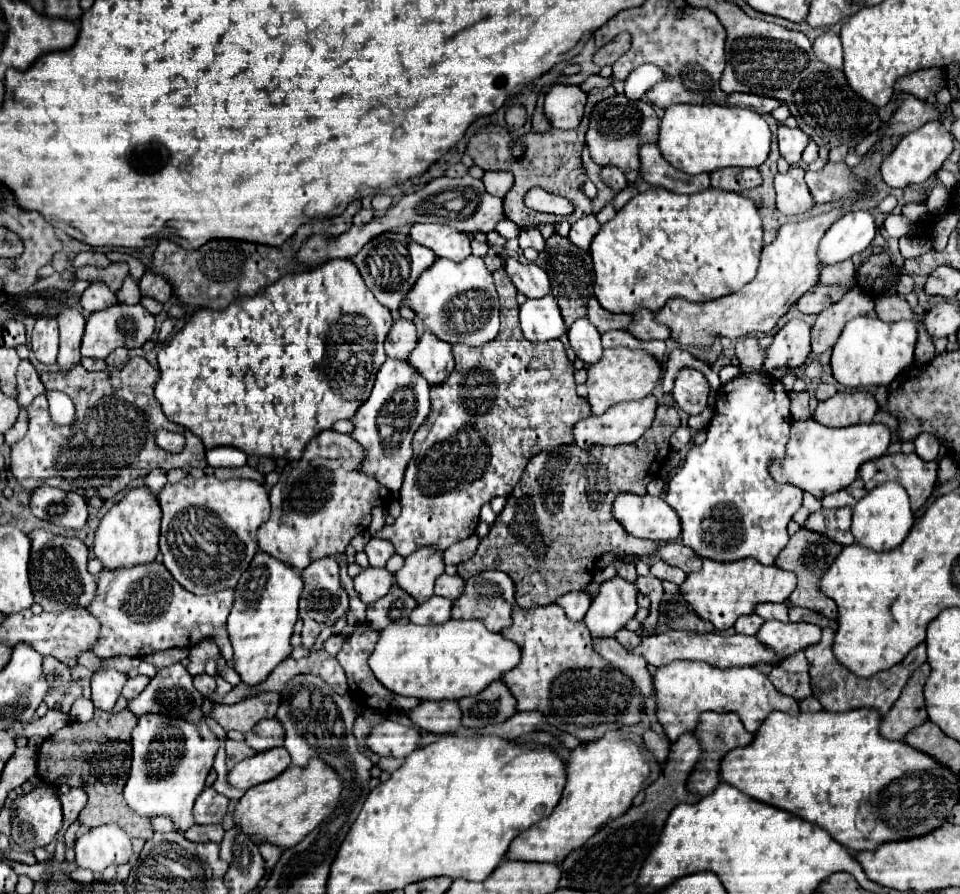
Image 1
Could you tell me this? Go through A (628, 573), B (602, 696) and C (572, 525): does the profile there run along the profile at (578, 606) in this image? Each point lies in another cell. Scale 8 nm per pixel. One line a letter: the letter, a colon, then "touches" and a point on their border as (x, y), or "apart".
A: apart
B: touches (566, 614)
C: touches (566, 593)

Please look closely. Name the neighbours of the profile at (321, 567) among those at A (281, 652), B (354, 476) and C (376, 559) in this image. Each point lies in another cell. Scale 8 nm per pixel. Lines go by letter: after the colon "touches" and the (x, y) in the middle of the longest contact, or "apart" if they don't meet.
A: touches (300, 593)
B: touches (317, 559)
C: apart

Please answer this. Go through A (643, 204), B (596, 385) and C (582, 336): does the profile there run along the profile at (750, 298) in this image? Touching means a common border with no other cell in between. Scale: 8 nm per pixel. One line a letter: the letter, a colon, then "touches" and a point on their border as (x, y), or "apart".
A: touches (717, 297)
B: apart
C: apart

